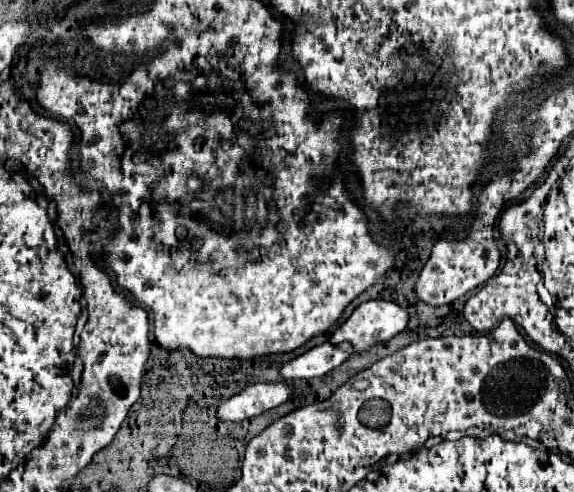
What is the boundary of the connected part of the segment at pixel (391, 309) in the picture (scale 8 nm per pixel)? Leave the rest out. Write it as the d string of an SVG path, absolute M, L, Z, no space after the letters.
M368 300L362 302L352 316L332 334L330 342L350 342L354 352L368 350L378 342L386 342L398 332L402 332L408 324L408 312L388 300Z

